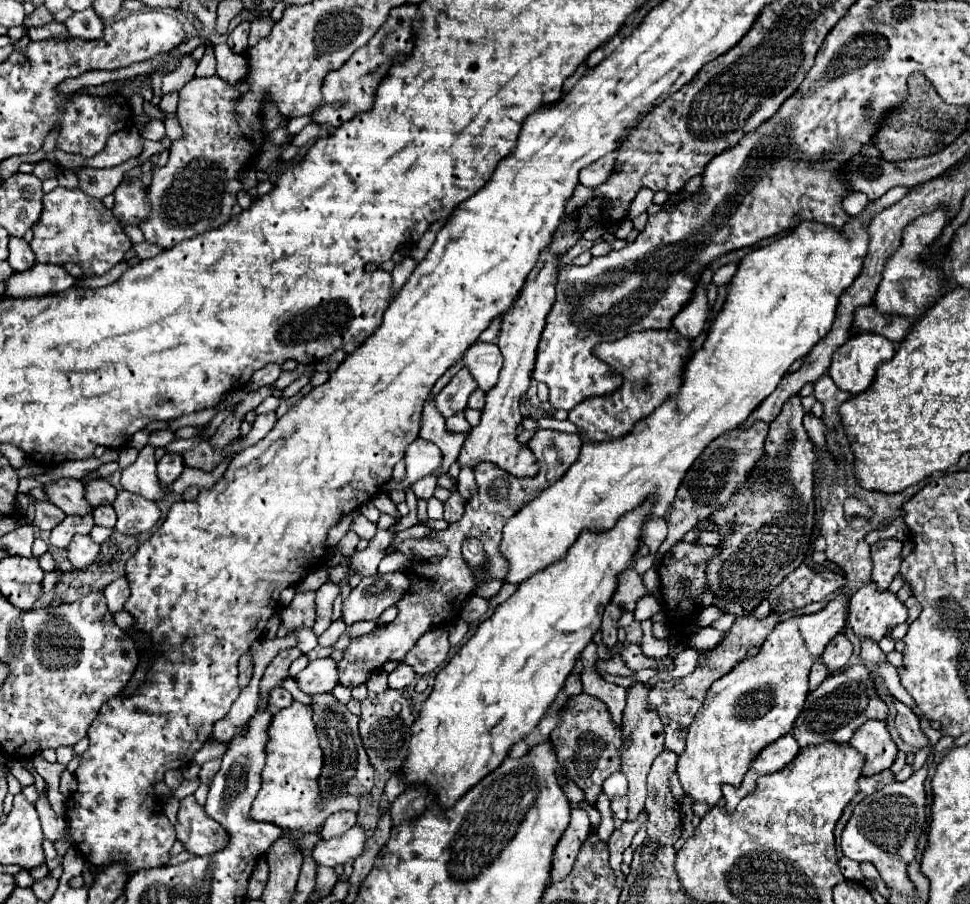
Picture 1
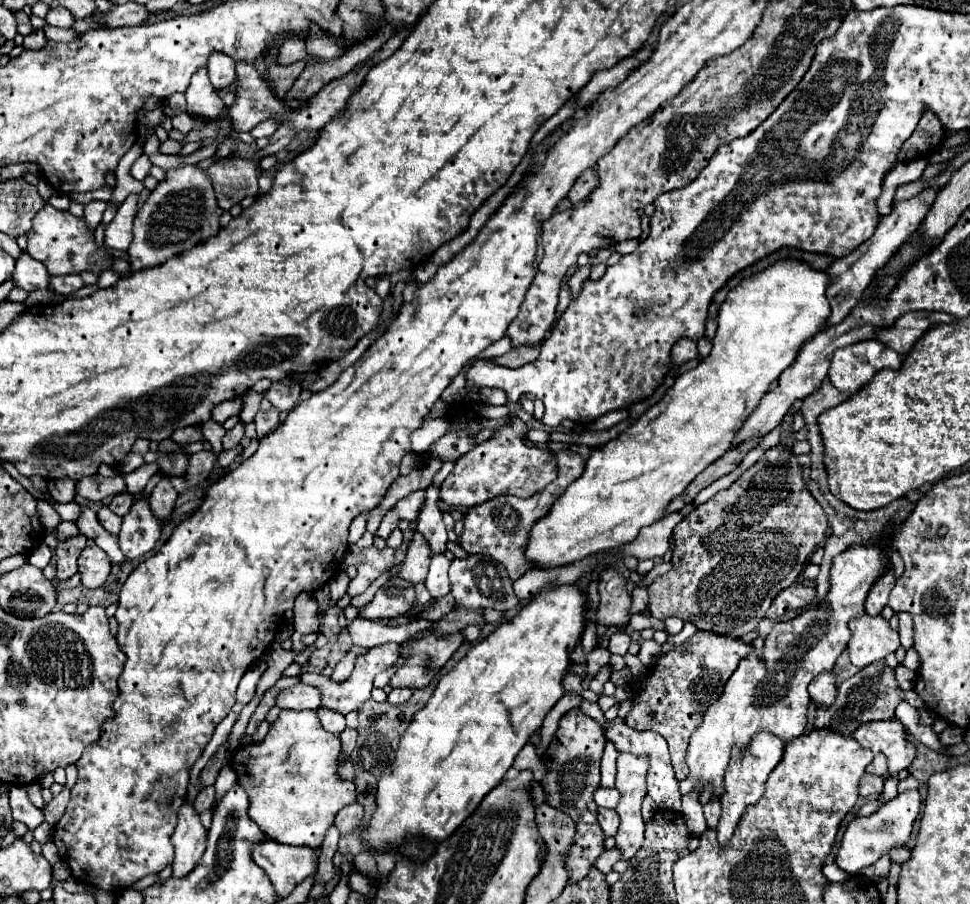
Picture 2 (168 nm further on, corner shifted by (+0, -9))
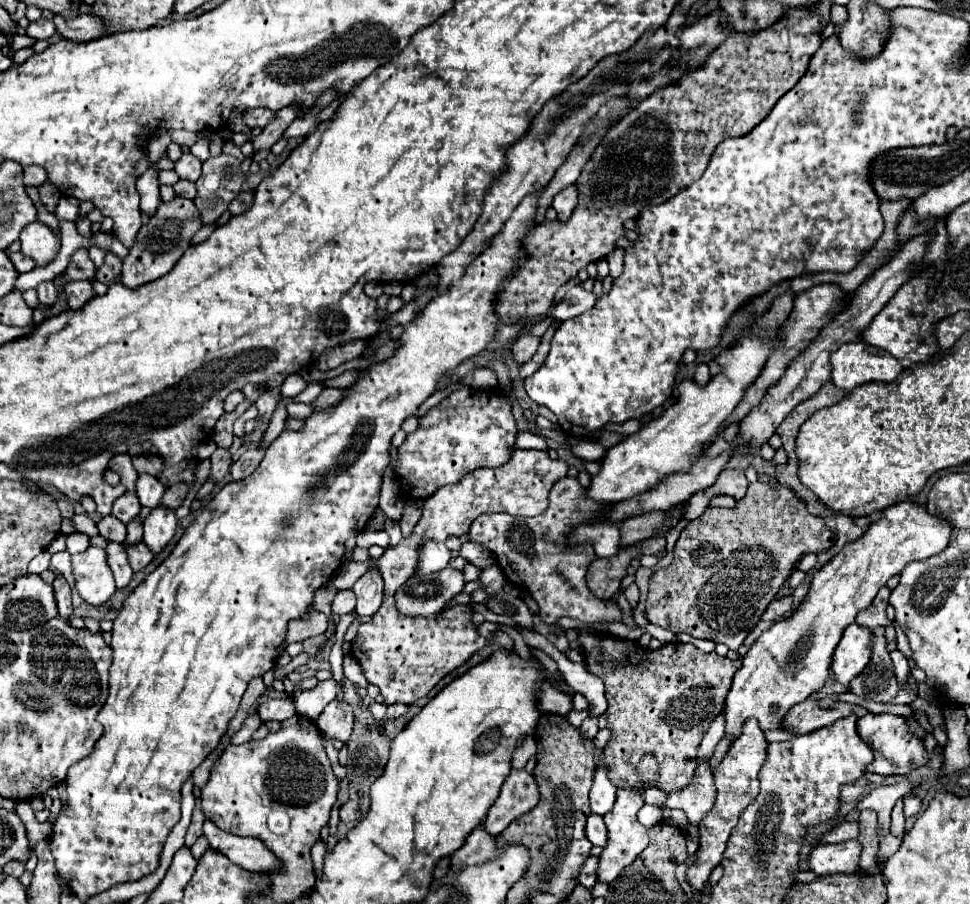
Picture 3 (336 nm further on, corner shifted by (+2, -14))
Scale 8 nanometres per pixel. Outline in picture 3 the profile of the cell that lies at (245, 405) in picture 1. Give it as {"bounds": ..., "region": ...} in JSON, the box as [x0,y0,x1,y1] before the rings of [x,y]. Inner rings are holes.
{"bounds":[211,448,233,482],"region":[[[217,448],[217,450],[213,452],[213,456],[211,456],[211,464],[213,464],[213,468],[211,468],[211,478],[213,478],[215,482],[221,482],[221,480],[225,480],[227,472],[229,472],[229,468],[231,468],[231,464],[233,464],[233,458],[231,458],[231,454],[229,454],[227,448]]]}

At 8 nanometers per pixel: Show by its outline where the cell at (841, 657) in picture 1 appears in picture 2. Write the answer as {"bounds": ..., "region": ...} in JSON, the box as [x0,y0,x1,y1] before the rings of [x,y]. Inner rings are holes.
{"bounds":[809,673,837,709],"region":[[[821,673],[813,679],[813,683],[809,685],[809,697],[815,703],[817,709],[829,707],[835,697],[837,697],[837,687],[835,687],[835,673]]]}

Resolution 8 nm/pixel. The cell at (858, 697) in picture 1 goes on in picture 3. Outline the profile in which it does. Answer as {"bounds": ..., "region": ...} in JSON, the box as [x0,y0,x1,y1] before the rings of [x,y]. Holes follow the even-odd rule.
{"bounds":[849,626,899,704],"region":[[[879,626],[873,630],[875,638],[873,638],[873,658],[867,664],[867,668],[849,684],[849,692],[857,694],[857,696],[865,696],[865,698],[873,698],[875,702],[887,704],[893,702],[897,692],[899,692],[899,684],[893,672],[893,664],[887,652],[887,642],[883,636],[885,628]]]}

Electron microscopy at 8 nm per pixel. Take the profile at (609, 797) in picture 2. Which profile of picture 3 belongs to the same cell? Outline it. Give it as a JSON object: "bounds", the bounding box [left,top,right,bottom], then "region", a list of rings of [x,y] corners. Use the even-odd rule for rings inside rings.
{"bounds":[589,760,617,816],"region":[[[601,760],[601,766],[595,772],[595,780],[593,780],[593,786],[591,786],[591,792],[589,792],[591,812],[599,814],[599,816],[607,814],[615,804],[615,790],[617,790],[617,786],[611,784],[611,780],[607,776],[605,760]]]}

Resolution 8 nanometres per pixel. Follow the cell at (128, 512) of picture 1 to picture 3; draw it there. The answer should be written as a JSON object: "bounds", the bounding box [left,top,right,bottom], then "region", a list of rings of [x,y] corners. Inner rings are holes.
{"bounds":[125,542,153,572],"region":[[[143,542],[125,546],[125,552],[127,552],[127,558],[129,558],[129,564],[131,564],[133,572],[139,572],[141,568],[145,568],[153,558],[153,552]]]}

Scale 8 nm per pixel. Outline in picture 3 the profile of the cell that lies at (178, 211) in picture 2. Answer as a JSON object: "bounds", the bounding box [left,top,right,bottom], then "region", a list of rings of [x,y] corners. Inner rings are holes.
{"bounds":[121,196,203,288],"region":[[[175,196],[171,202],[161,202],[157,212],[149,218],[149,222],[141,226],[135,244],[129,248],[129,254],[123,258],[121,282],[127,288],[137,288],[141,284],[165,276],[175,266],[175,262],[183,256],[183,252],[191,246],[191,238],[201,228],[203,228],[203,220],[199,220],[199,210],[195,208],[193,200]]]}

